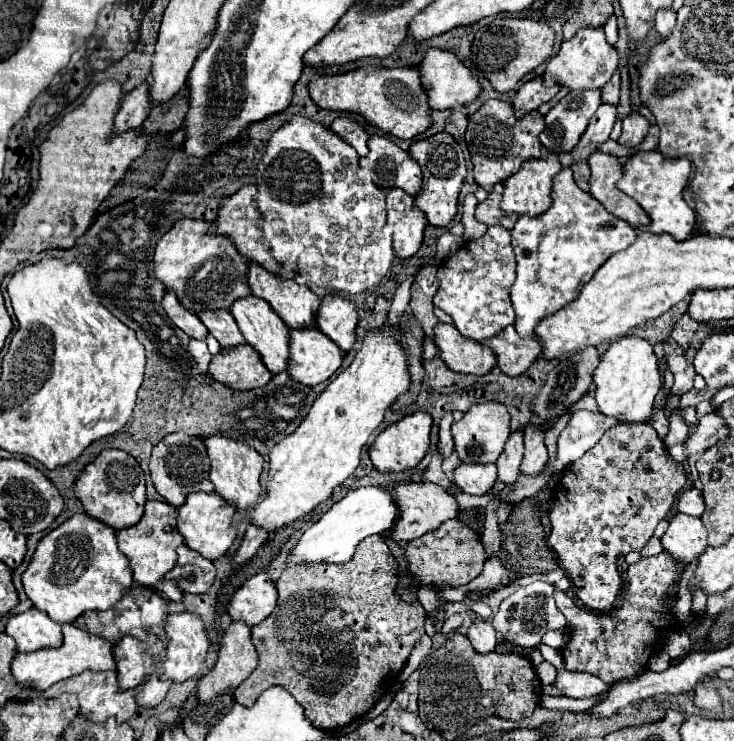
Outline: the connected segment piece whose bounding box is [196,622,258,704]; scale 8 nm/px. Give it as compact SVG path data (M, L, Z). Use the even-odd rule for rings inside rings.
M232 622L222 636L222 644L220 644L220 652L218 652L218 660L214 668L198 680L198 686L196 686L198 702L208 704L212 698L220 694L226 694L226 692L232 694L242 684L242 680L246 680L252 674L256 664L258 664L258 654L250 640L250 626L246 626L244 622Z

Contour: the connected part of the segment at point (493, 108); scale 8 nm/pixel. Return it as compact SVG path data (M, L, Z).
M486 100L472 116L466 130L466 144L472 156L474 164L474 180L486 188L492 190L494 184L502 182L514 170L520 170L522 162L526 158L540 158L542 156L542 144L538 140L538 134L544 130L544 116L534 110L524 114L522 118L514 116L512 104L506 100Z

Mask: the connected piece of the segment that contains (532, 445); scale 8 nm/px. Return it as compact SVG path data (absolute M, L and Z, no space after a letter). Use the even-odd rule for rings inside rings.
M526 424L524 428L524 460L520 464L522 474L536 474L544 468L548 460L548 450L544 444L544 430L536 424Z

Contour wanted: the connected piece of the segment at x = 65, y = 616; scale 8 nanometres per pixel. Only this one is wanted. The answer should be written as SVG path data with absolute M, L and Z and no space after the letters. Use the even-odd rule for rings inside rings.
M74 514L46 534L22 574L26 596L56 622L74 622L88 610L108 610L130 588L132 570L116 544L116 530L88 514Z

